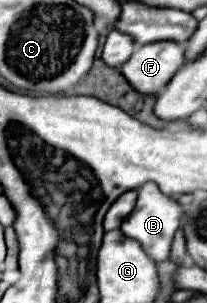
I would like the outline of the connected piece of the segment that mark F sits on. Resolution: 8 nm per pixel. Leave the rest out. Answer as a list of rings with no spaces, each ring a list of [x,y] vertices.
[[[150,42],[146,46],[138,46],[120,72],[138,92],[156,94],[184,66],[184,62],[184,48],[176,42]]]

